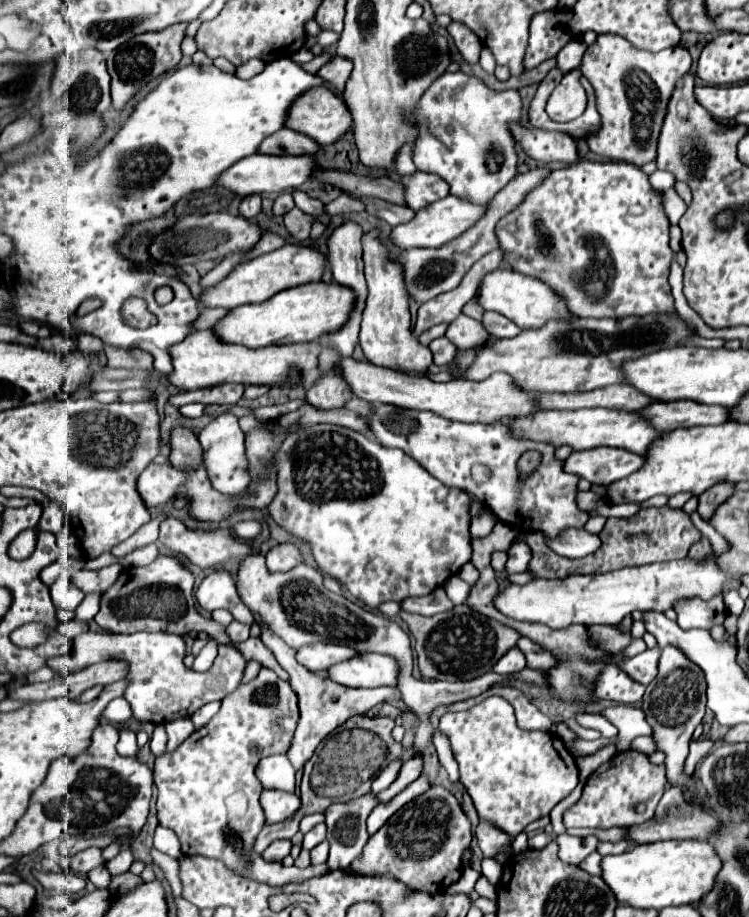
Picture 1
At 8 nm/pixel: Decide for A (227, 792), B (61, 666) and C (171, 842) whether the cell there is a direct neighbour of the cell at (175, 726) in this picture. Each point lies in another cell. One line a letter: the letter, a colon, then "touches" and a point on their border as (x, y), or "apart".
A: touches (181, 743)
B: touches (176, 719)
C: apart

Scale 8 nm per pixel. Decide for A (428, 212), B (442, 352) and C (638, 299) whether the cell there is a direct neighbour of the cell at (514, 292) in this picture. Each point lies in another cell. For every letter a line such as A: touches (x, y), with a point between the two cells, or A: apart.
A: apart
B: apart
C: touches (544, 283)

